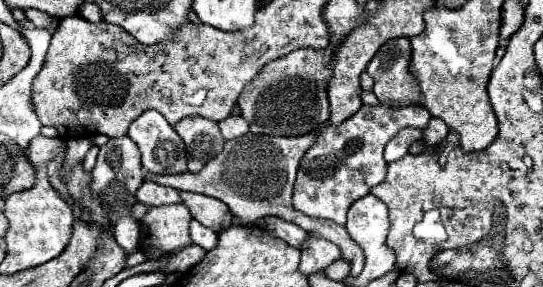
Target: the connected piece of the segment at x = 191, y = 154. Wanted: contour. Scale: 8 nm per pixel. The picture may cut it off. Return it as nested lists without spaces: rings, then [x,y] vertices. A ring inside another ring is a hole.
[[[187,117],[175,125],[175,131],[185,143],[187,167],[191,171],[199,171],[215,153],[221,151],[221,143],[225,141],[217,123],[203,117]]]

